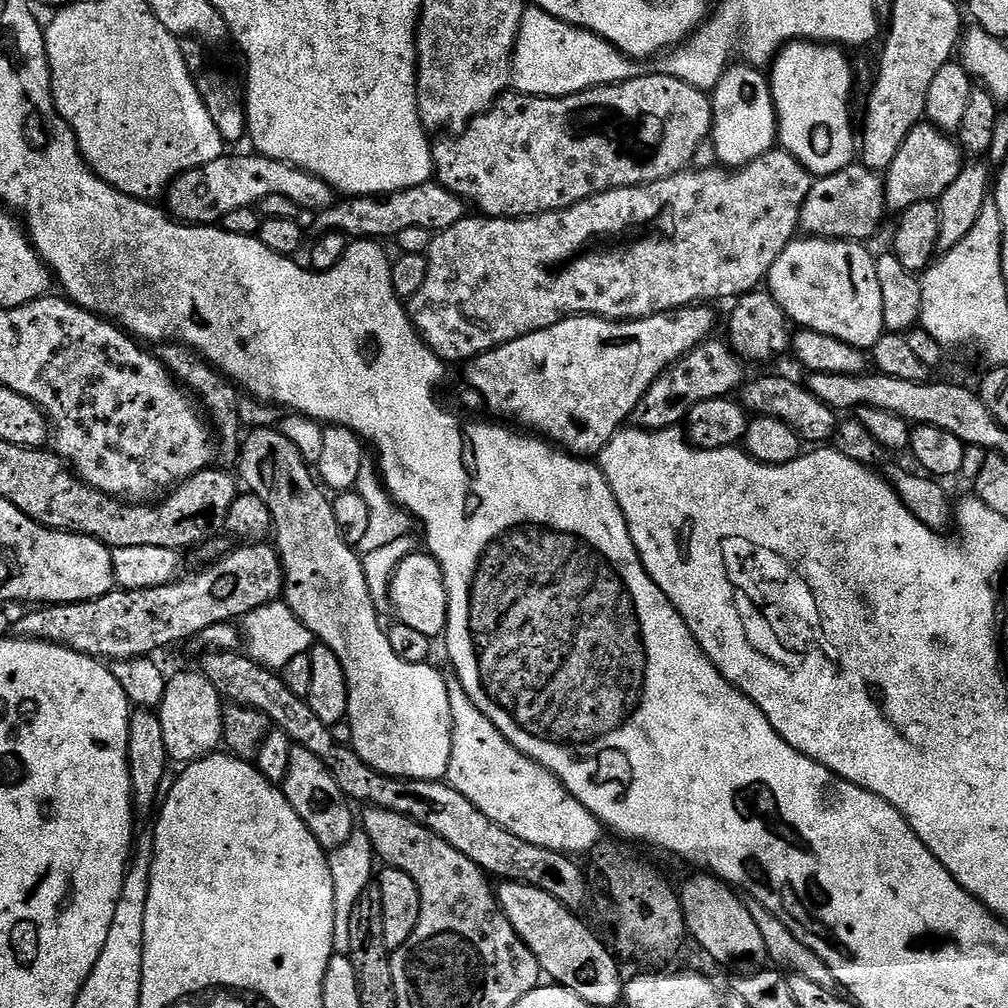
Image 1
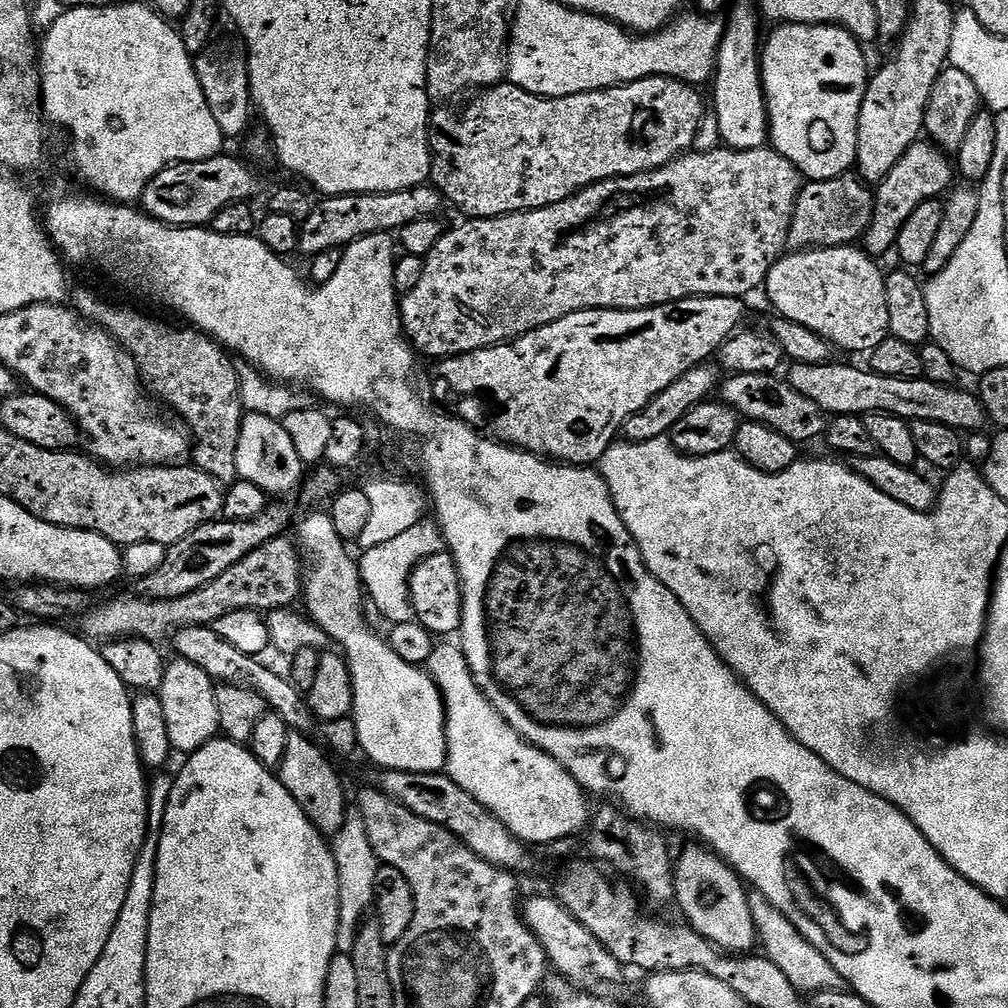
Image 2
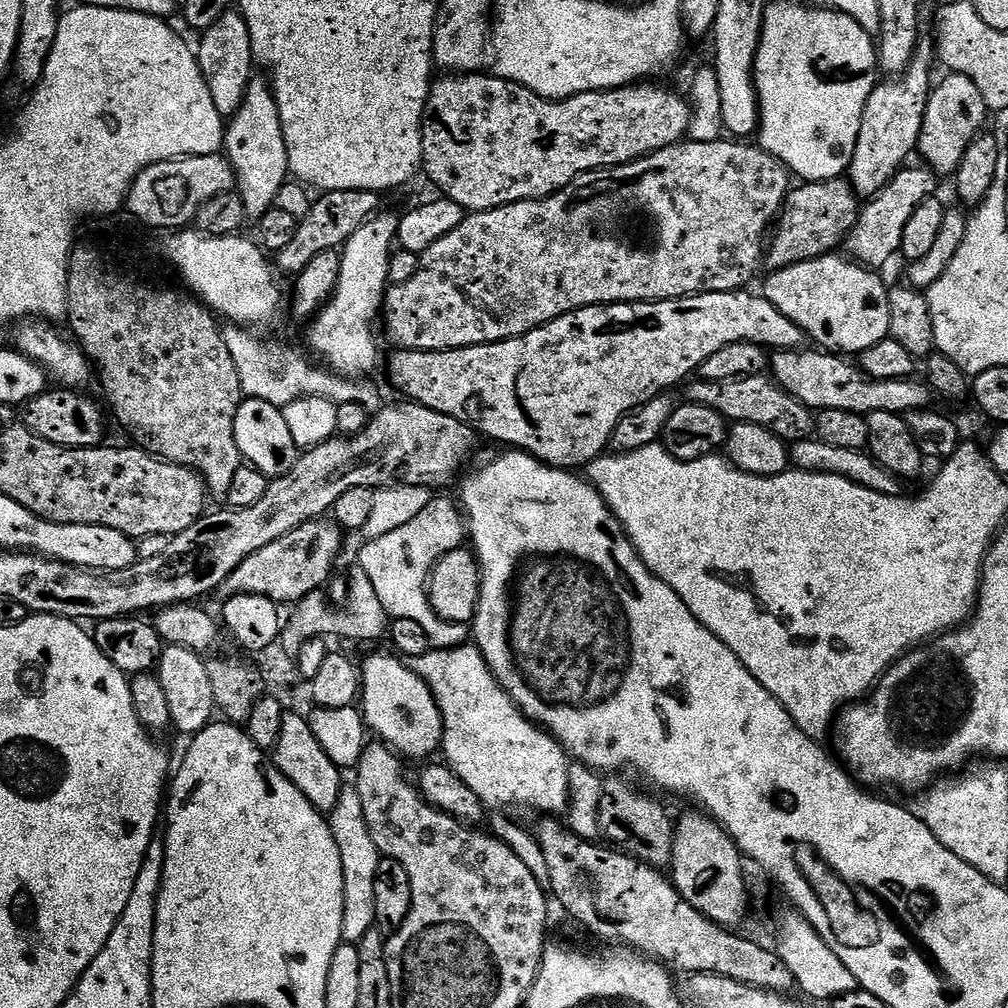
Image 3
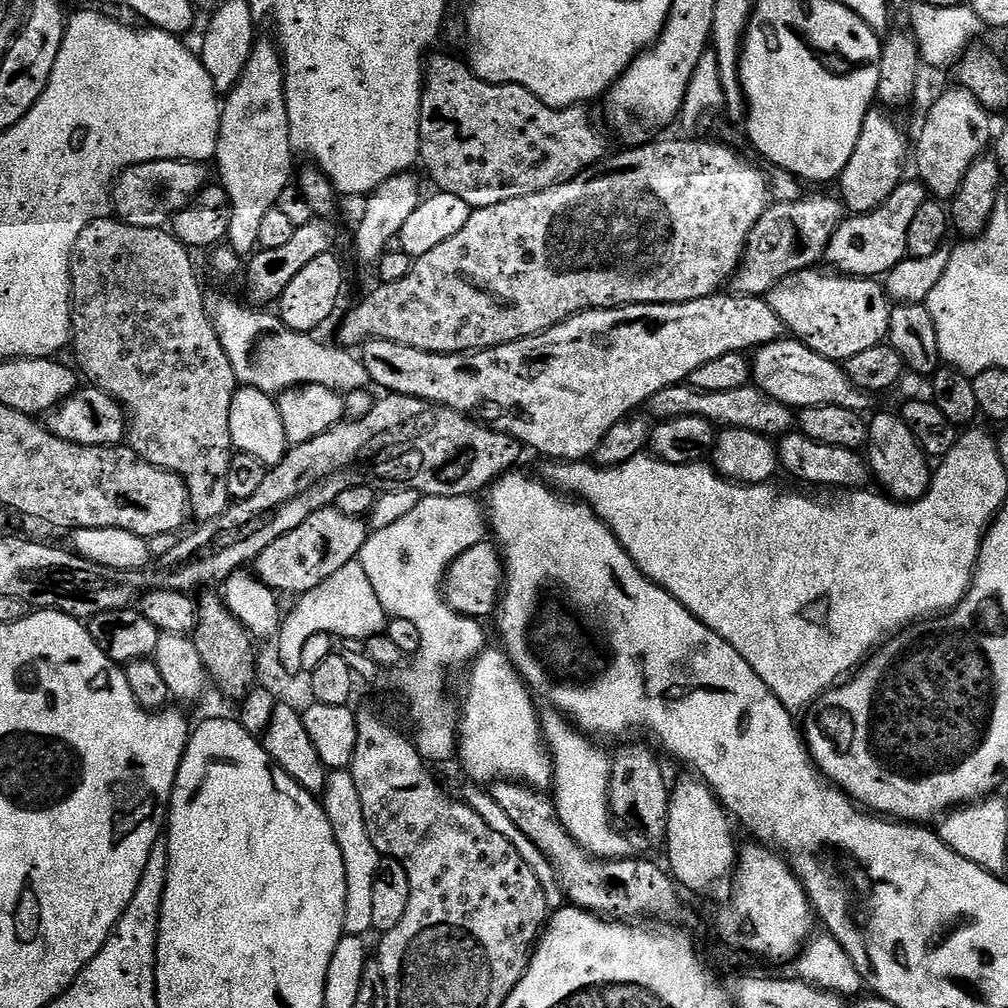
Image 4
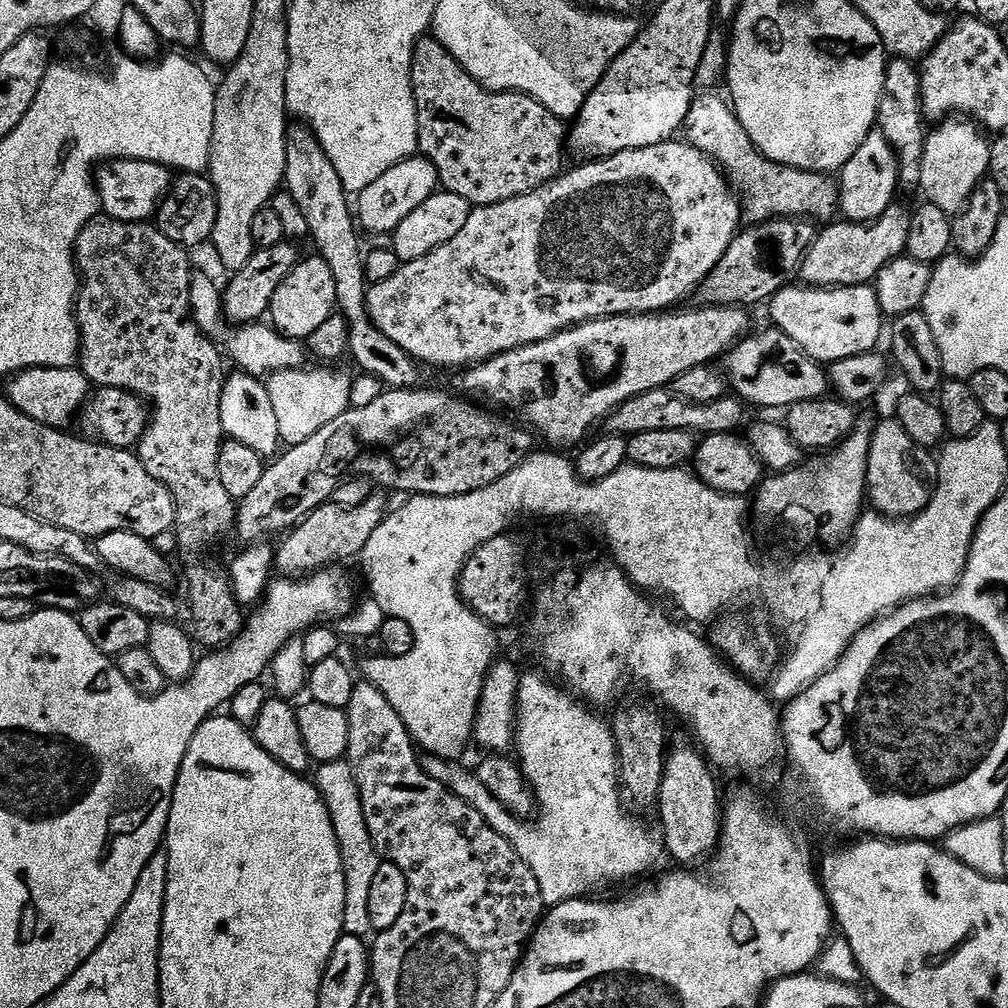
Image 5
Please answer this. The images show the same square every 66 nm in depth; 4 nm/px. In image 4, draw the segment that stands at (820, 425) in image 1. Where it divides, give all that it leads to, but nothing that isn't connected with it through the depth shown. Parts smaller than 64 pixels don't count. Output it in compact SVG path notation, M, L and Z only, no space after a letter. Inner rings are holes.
M691 383L675 384L666 390L658 390L646 405L656 415L657 421L673 420L683 416L706 418L710 423L725 428L741 428L769 438L779 438L785 432L793 431L794 412L778 402L760 388L749 386L738 390L698 390Z

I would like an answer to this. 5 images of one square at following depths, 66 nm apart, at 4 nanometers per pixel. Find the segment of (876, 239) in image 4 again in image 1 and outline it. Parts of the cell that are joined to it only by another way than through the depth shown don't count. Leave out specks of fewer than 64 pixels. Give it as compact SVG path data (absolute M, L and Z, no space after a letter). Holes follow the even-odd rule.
M921 122L906 134L906 142L902 142L902 150L890 162L885 177L885 203L889 213L899 214L910 206L918 206L918 202L939 201L942 194L958 178L966 163L965 153L959 143L949 133L933 124Z

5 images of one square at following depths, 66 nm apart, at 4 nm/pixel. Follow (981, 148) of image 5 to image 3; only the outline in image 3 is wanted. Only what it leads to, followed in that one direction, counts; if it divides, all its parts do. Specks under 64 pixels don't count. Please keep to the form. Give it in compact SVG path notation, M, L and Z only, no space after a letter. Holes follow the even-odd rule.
M953 72L945 75L944 81L933 87L926 102L926 114L922 118L918 156L923 163L936 173L937 177L955 177L958 166L969 148L970 142L985 131L984 119L990 116L990 111L983 100L978 86L962 73Z

